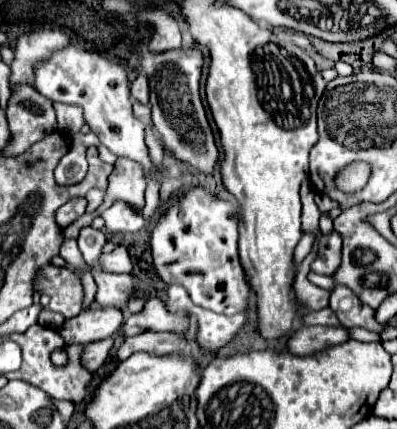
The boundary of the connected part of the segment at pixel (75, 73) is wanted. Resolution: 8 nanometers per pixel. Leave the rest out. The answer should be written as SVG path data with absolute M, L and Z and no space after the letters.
M68 44L34 64L34 86L54 102L82 106L86 124L110 152L140 162L146 174L152 170L148 148L144 144L144 122L132 112L130 80L120 64L84 44Z

